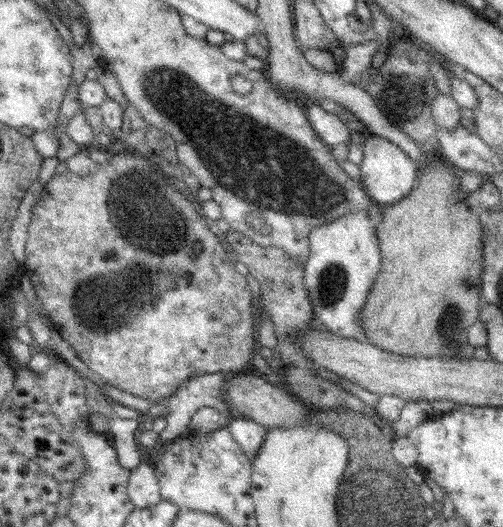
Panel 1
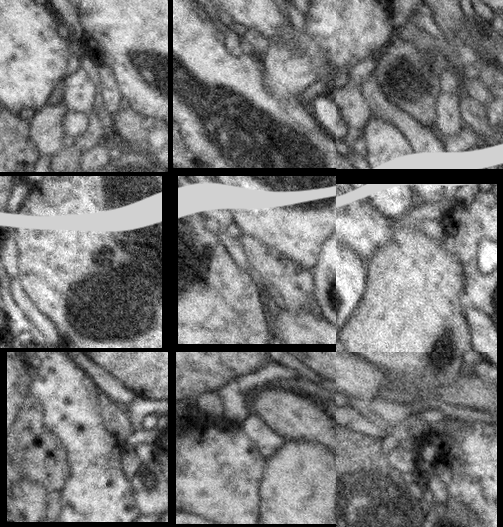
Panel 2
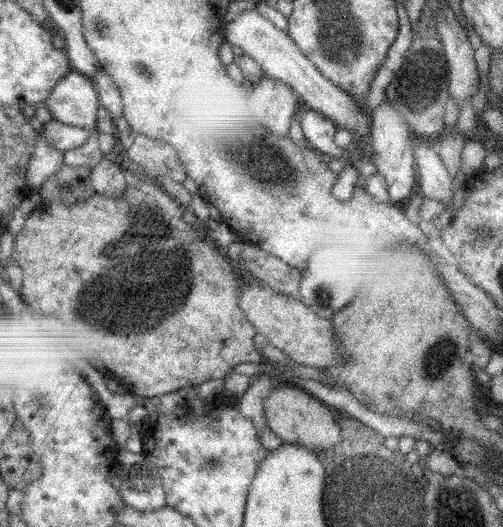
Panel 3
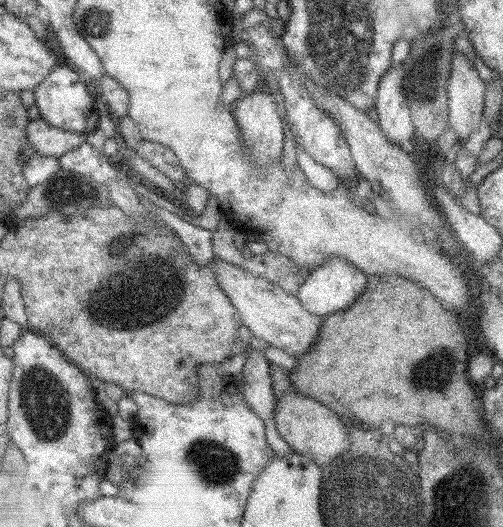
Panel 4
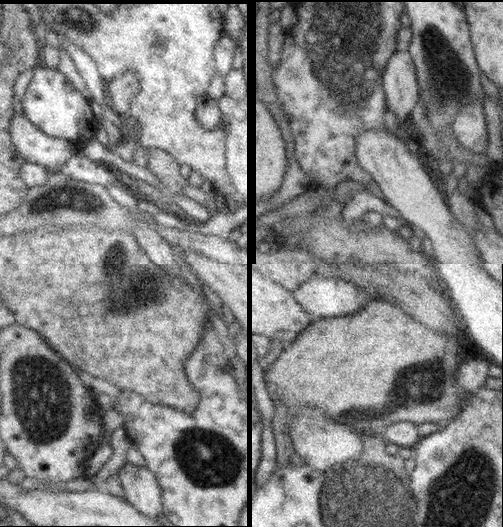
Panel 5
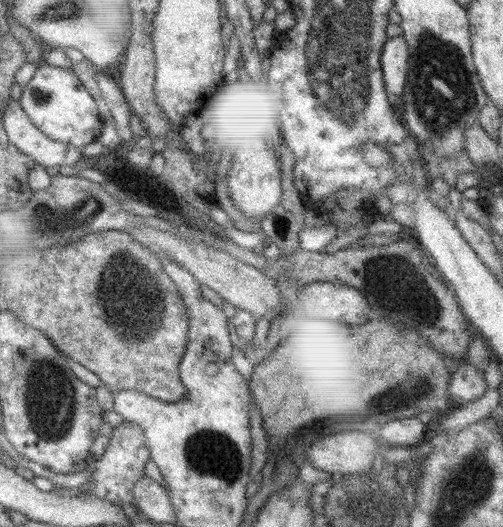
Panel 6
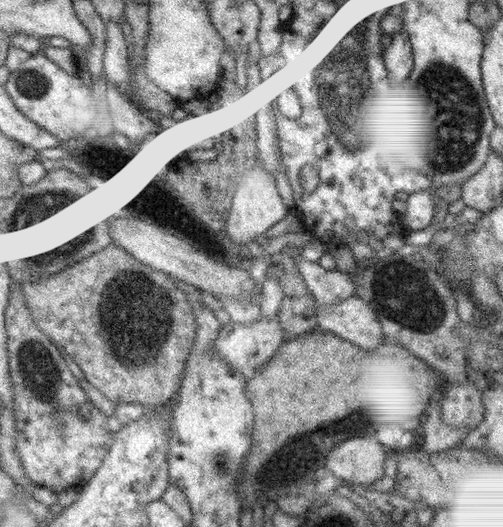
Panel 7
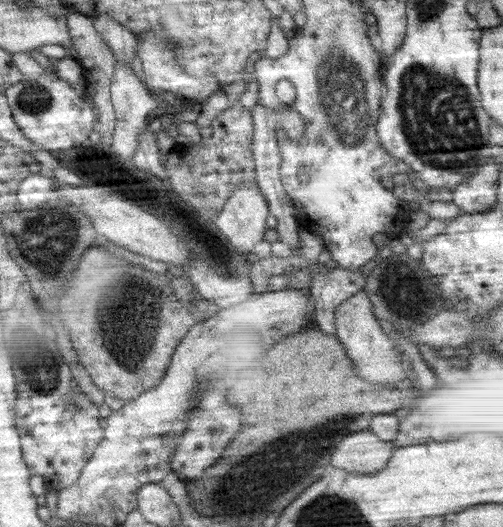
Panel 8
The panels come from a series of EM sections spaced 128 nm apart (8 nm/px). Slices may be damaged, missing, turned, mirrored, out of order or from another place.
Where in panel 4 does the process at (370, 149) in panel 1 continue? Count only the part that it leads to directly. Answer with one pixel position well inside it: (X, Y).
(394, 120)

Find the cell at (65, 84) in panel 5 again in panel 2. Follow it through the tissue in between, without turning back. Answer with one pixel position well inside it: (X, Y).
(79, 94)

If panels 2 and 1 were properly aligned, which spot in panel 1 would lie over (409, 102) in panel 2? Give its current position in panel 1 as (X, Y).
(410, 117)

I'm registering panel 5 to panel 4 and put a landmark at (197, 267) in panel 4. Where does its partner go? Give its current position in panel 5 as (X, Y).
(192, 266)

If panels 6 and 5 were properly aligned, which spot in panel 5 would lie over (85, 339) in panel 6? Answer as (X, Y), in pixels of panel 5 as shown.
(80, 338)

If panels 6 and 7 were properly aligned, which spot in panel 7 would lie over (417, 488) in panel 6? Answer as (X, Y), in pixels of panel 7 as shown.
(420, 494)

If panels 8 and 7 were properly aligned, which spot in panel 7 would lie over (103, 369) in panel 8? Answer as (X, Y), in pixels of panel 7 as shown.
(109, 379)

